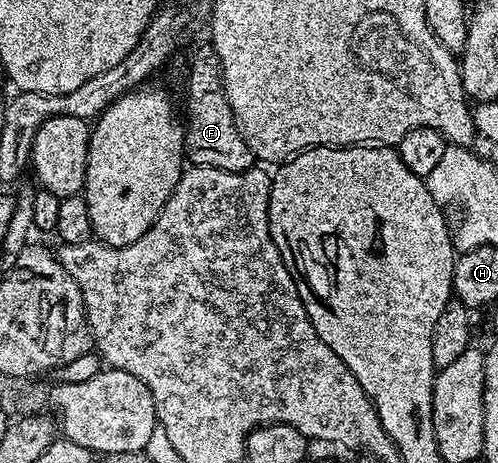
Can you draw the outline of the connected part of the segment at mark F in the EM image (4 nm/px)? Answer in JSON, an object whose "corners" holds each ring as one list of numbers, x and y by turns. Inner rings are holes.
{"corners":[[210,41,191,55,191,68,187,71,187,119,185,118,185,159,188,164,226,171,248,171,256,166,255,155,245,145,229,97,223,88,223,66,219,64,217,49]]}

